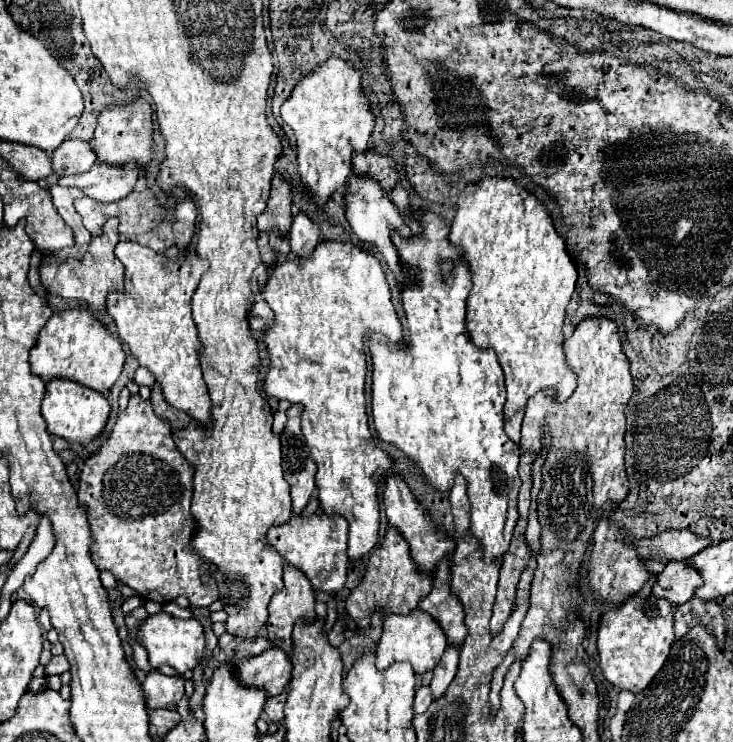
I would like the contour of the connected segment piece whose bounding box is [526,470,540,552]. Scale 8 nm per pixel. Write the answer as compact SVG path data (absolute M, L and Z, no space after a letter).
M532 470L532 490L530 490L530 518L528 518L528 528L526 528L526 542L530 552L536 552L540 548L540 524L538 524L538 514L536 514L536 506L538 506L538 488L536 488L536 470Z

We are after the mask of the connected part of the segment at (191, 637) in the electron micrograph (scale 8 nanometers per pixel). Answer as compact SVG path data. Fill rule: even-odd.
M158 612L154 616L148 616L138 630L138 640L148 650L152 668L158 668L160 664L168 664L178 674L184 674L186 670L194 670L198 666L200 658L204 656L204 648L206 648L204 630L198 620L194 620L194 618L180 620L180 618L174 618L166 612Z

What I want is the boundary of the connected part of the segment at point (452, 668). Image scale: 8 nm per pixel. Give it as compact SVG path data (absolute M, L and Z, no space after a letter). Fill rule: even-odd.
M448 644L440 662L434 668L434 678L430 684L434 698L440 698L446 692L446 688L456 676L456 668L458 668L458 648L454 648L454 644Z

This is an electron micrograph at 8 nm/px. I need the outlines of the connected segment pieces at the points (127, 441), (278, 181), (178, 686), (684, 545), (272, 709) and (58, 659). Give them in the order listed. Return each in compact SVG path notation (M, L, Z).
M132 394L126 410L116 418L114 428L102 446L86 460L80 474L78 502L86 508L86 518L92 532L92 560L98 570L112 570L116 580L128 584L144 600L154 600L160 604L172 602L178 596L186 596L190 606L210 606L218 600L218 586L214 580L216 566L210 564L208 584L202 584L200 568L206 562L192 550L192 536L196 532L196 520L190 514L192 500L192 478L194 468L178 452L172 430L166 418L154 414L152 402L142 400L140 394Z
M276 172L272 178L272 190L270 200L266 202L266 210L258 216L258 228L260 230L278 228L282 234L286 234L292 224L290 206L292 206L292 190L288 182Z
M158 670L148 672L142 688L150 708L174 708L184 696L184 680L180 676L166 676Z
M668 530L652 538L638 540L638 552L646 556L646 566L656 576L672 560L688 560L710 546L710 538L700 538L690 530Z
M282 692L276 698L268 698L264 710L266 710L266 714L270 716L272 722L282 722L282 718L284 718L284 712L282 712L284 710L284 702L286 702L286 692Z
M62 654L62 656L54 656L50 660L50 664L46 666L46 676L52 676L52 674L62 674L62 672L68 672L70 670L70 662L68 658Z

